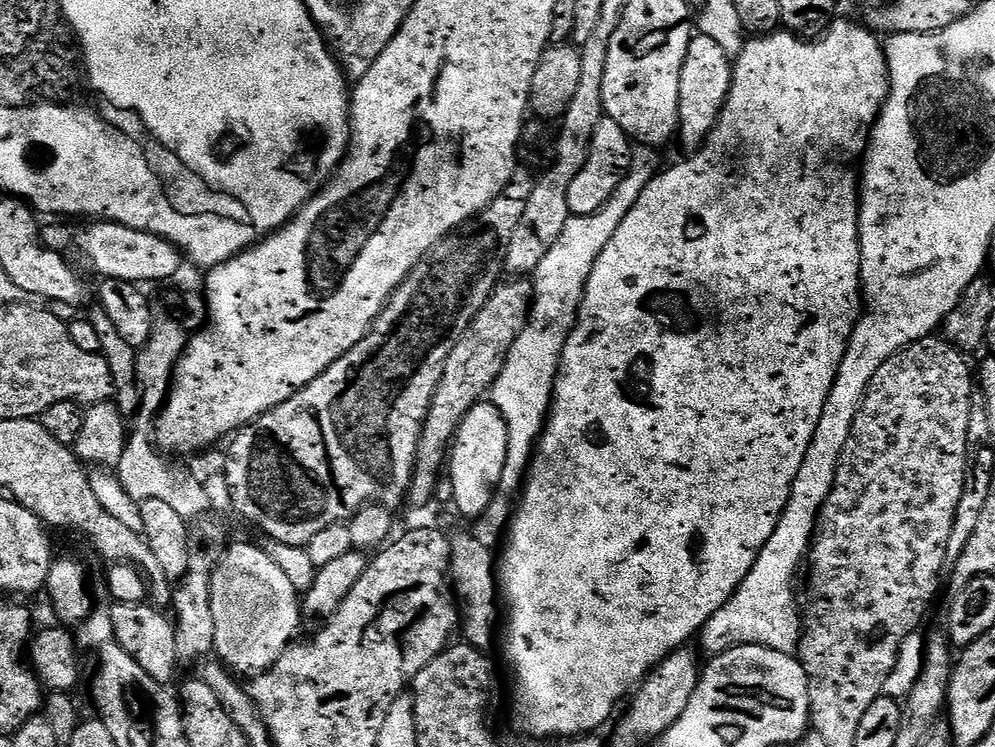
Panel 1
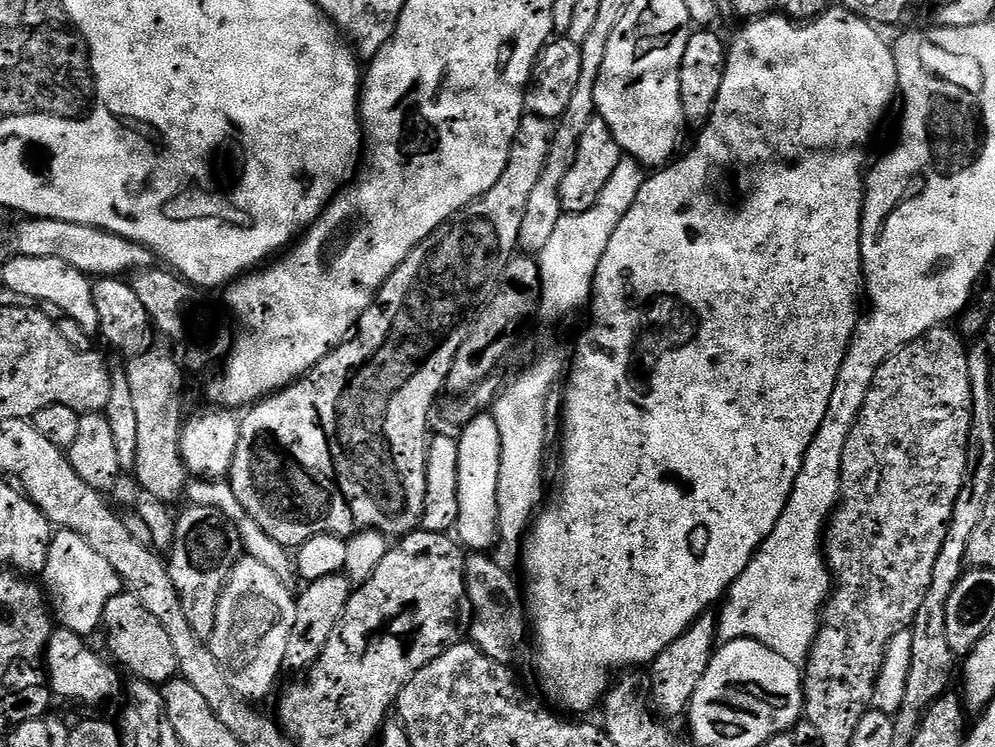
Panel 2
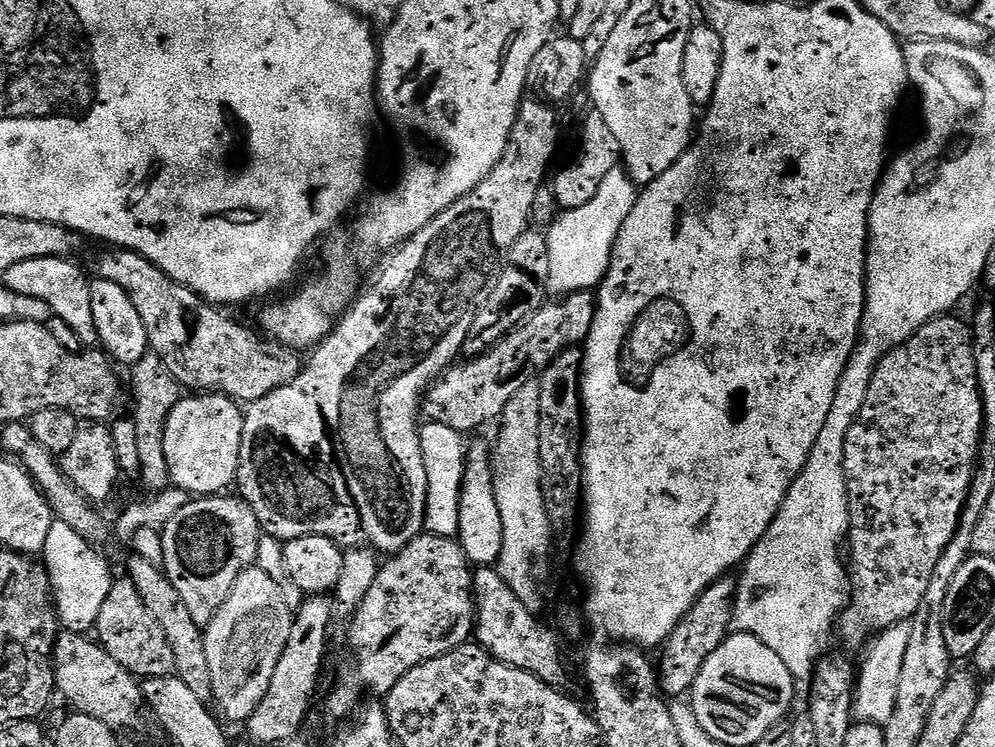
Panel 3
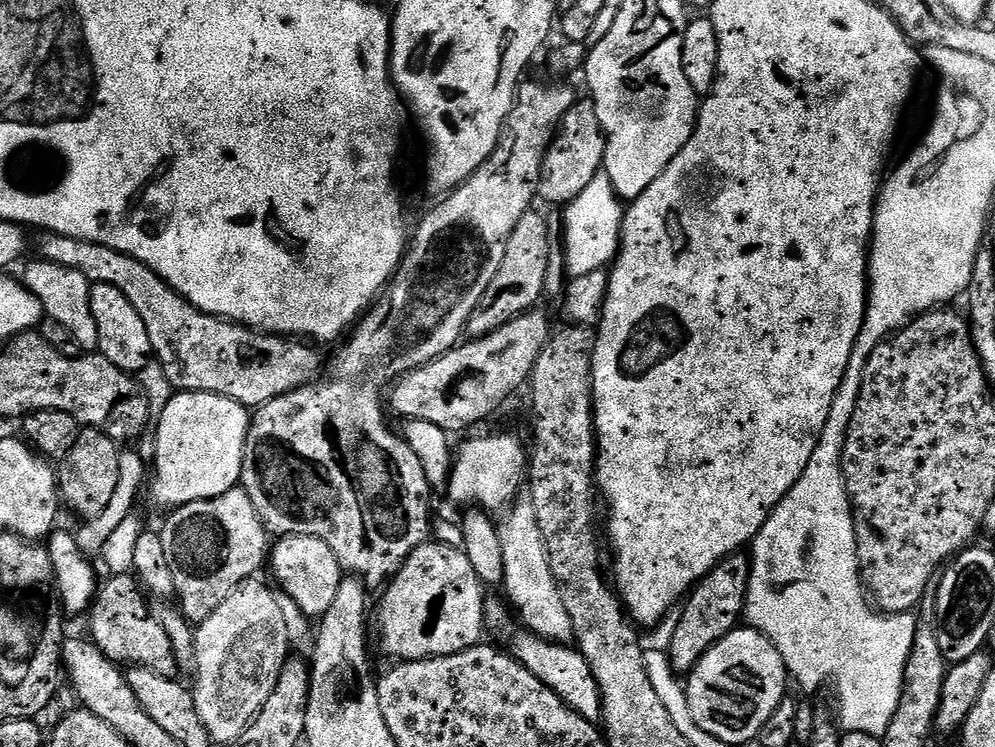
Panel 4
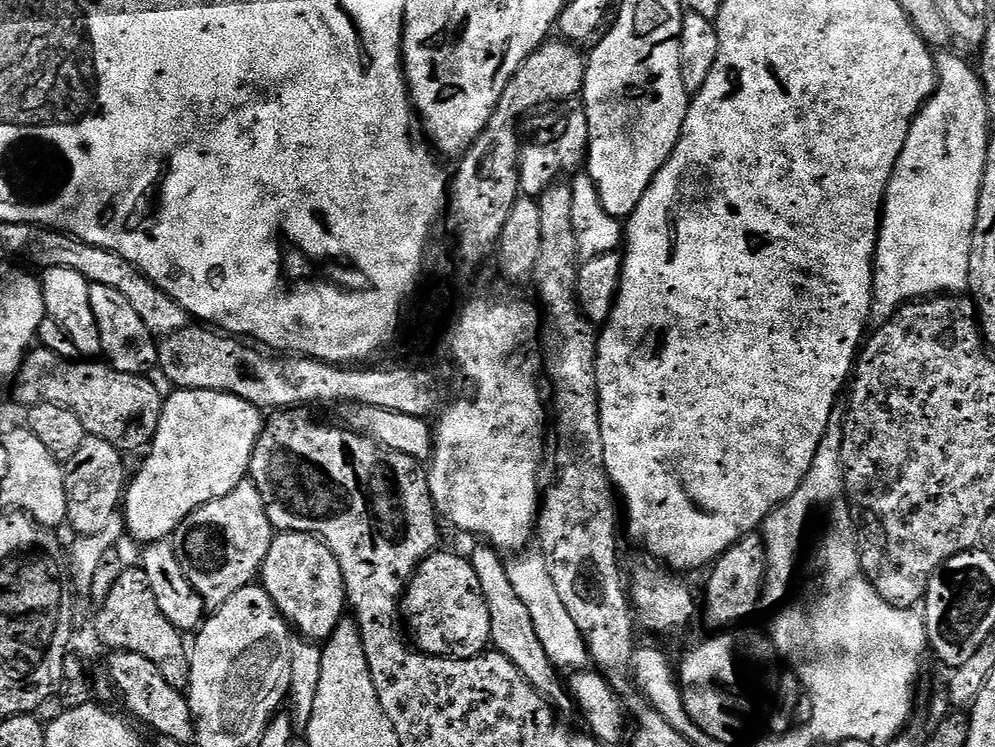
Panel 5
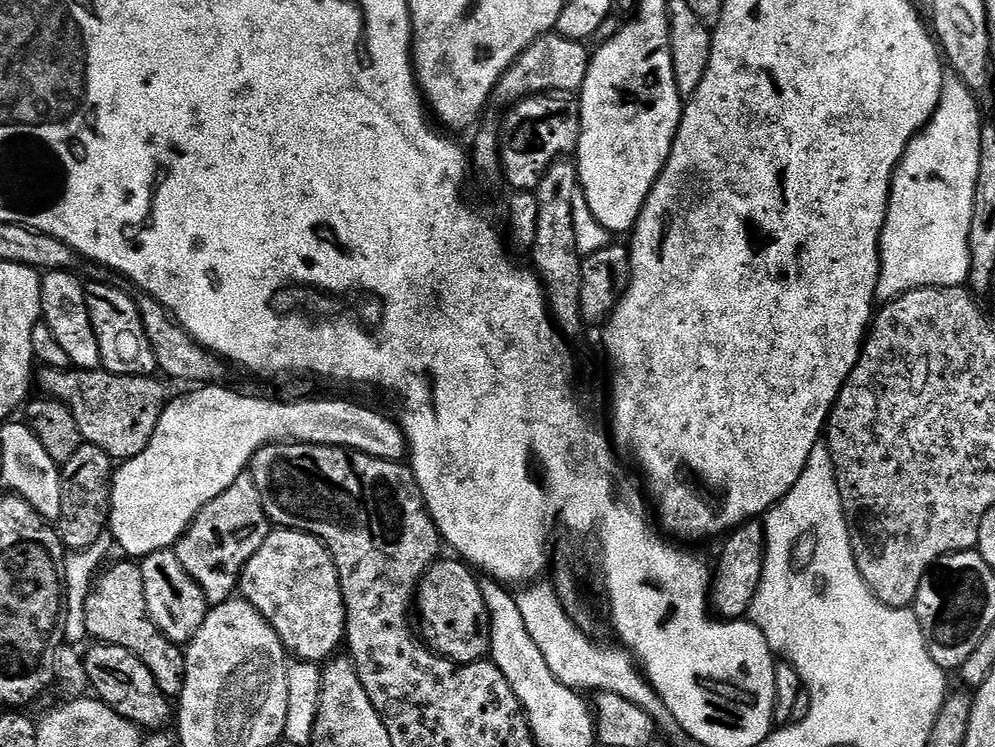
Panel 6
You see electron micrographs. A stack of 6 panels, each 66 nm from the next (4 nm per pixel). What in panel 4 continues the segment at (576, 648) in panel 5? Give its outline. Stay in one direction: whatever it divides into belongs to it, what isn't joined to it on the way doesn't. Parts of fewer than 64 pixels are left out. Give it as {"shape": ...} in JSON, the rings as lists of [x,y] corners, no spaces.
{"shape":[[[520,498],[511,505],[508,518],[499,525],[499,538],[502,544],[502,559],[504,559],[503,589],[506,588],[507,599],[517,612],[521,623],[533,633],[551,640],[555,643],[571,643],[575,636],[573,634],[573,623],[566,611],[565,603],[562,602],[561,590],[553,571],[550,570],[549,555],[546,553],[546,542],[544,533],[538,522],[538,514],[531,499]]]}

